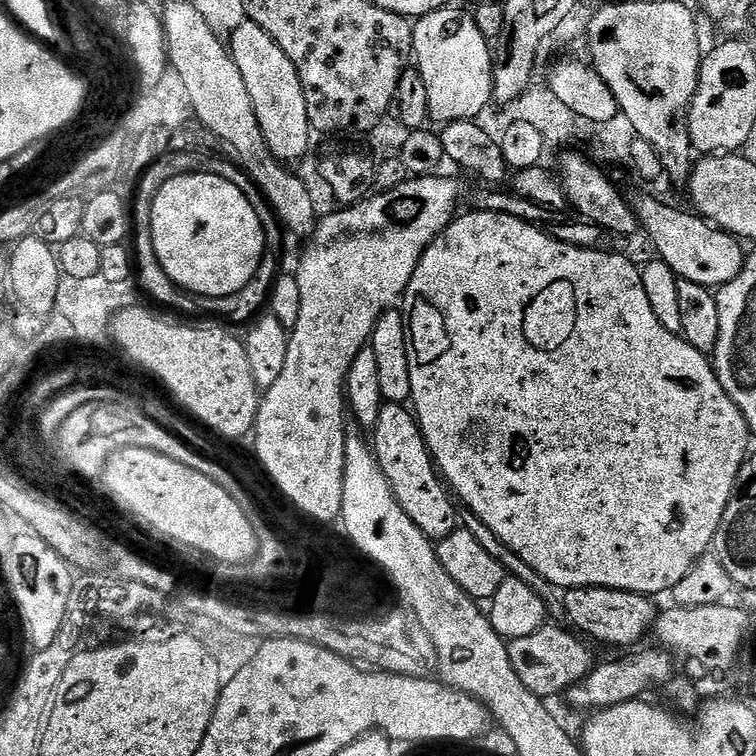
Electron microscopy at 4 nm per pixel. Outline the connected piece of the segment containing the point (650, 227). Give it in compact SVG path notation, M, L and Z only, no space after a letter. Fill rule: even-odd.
M640 196L634 200L636 218L640 227L652 239L656 247L655 255L674 270L674 274L682 280L698 282L698 286L706 286L719 290L728 284L744 269L746 248L731 232L716 227L695 211L679 212L652 196Z

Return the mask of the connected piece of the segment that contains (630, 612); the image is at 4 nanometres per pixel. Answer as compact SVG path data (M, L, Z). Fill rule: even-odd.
M570 588L562 597L567 623L577 633L583 634L589 641L617 644L620 648L626 647L627 644L639 645L641 643L639 640L653 631L658 613L657 606L652 605L655 603L641 592L627 592L613 588Z

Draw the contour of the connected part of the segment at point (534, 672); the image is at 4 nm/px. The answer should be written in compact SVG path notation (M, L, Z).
M545 626L534 630L534 634L526 634L526 638L509 640L507 645L514 674L522 678L526 690L541 698L567 693L594 667L592 652L587 648L589 645L575 631L564 626Z

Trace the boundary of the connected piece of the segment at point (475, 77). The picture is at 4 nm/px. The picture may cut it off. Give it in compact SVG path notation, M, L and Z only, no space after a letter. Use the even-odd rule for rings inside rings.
M449 6L419 17L412 26L412 51L415 71L419 72L422 82L426 82L428 115L433 121L437 120L437 125L443 126L455 120L476 120L479 112L487 104L493 103L494 48L484 37L482 30L478 30L478 22L471 11L463 12L460 8Z

